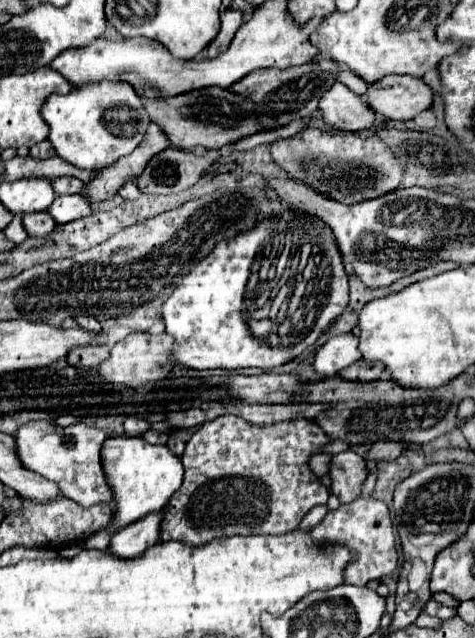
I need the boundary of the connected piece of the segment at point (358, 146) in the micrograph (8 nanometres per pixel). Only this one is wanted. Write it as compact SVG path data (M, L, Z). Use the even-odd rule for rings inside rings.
M307 128L291 138L277 140L271 146L271 156L293 178L343 204L357 204L387 194L399 186L403 174L401 162L393 158L391 150L385 150L385 144L377 136L359 136L355 132L331 134Z

